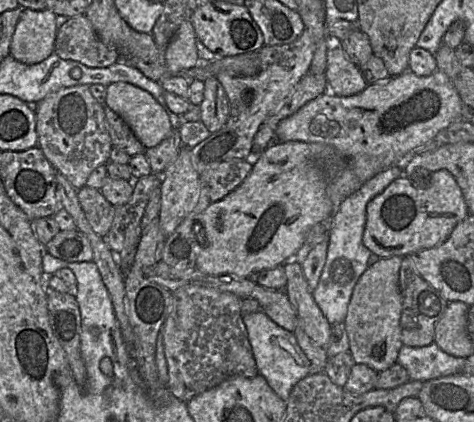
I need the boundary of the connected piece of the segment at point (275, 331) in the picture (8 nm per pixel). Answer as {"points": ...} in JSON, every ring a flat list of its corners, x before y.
{"points":[[264,311,244,314,243,323,252,348,258,374,262,375,269,387,287,401,293,386,311,373,310,361,300,348,295,335,274,323]]}

